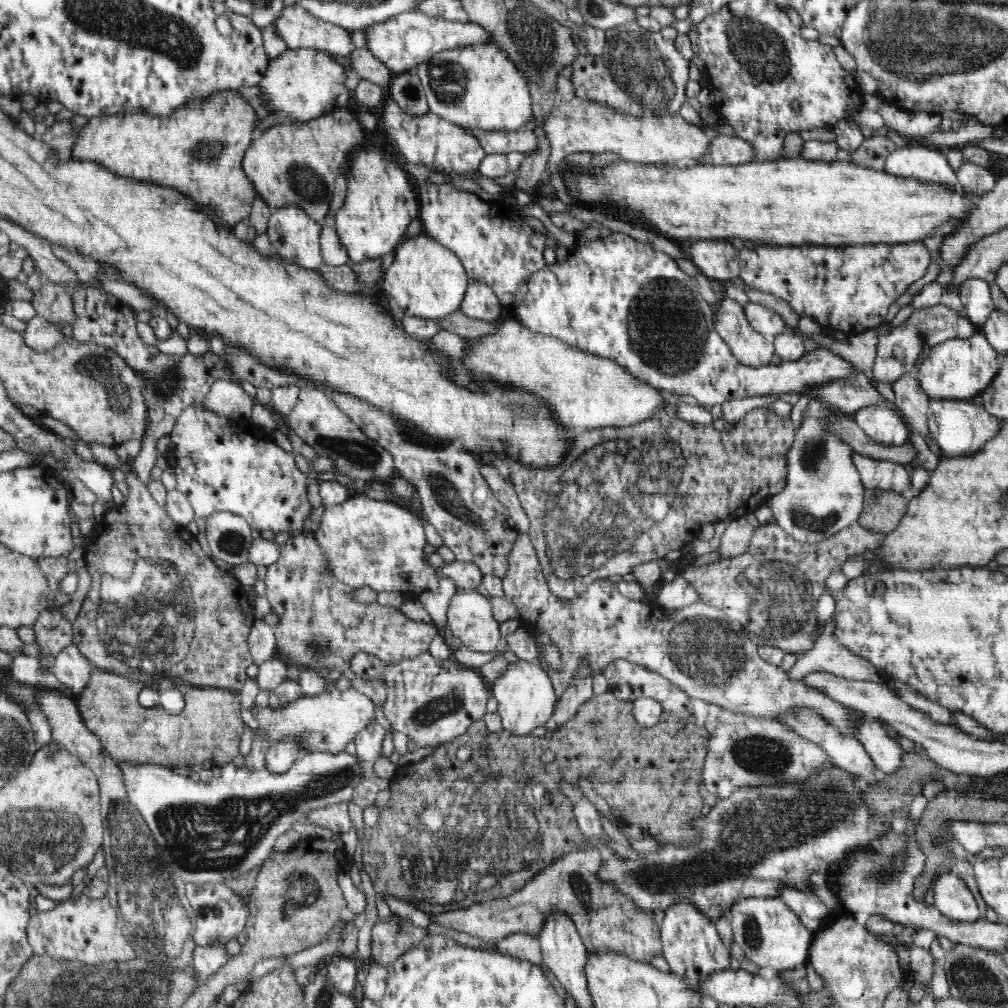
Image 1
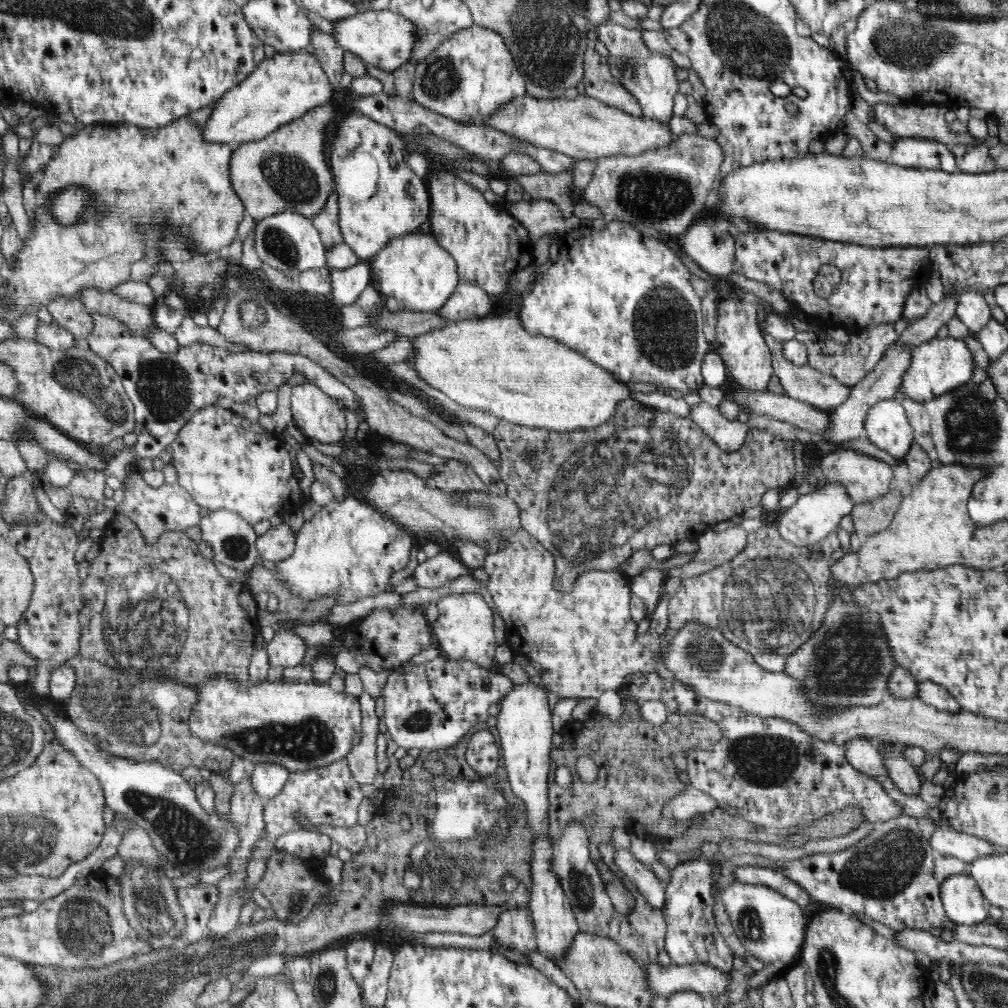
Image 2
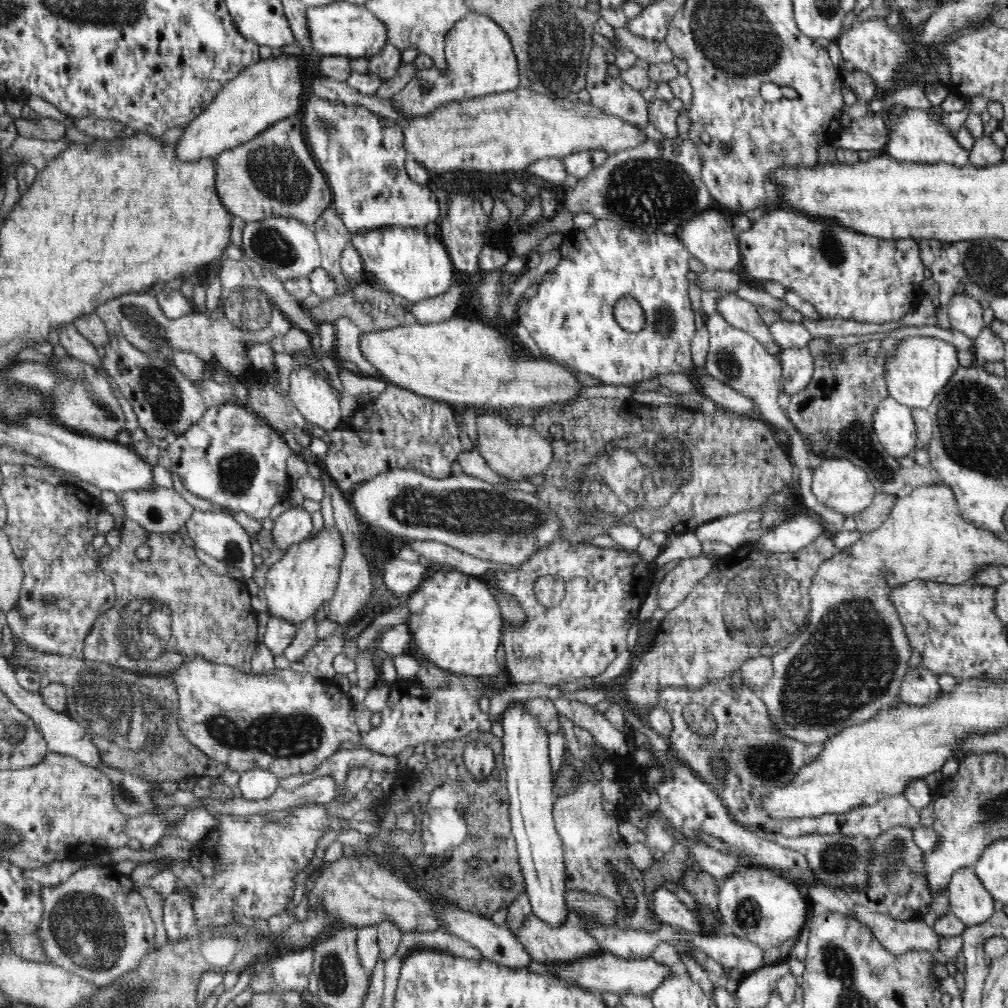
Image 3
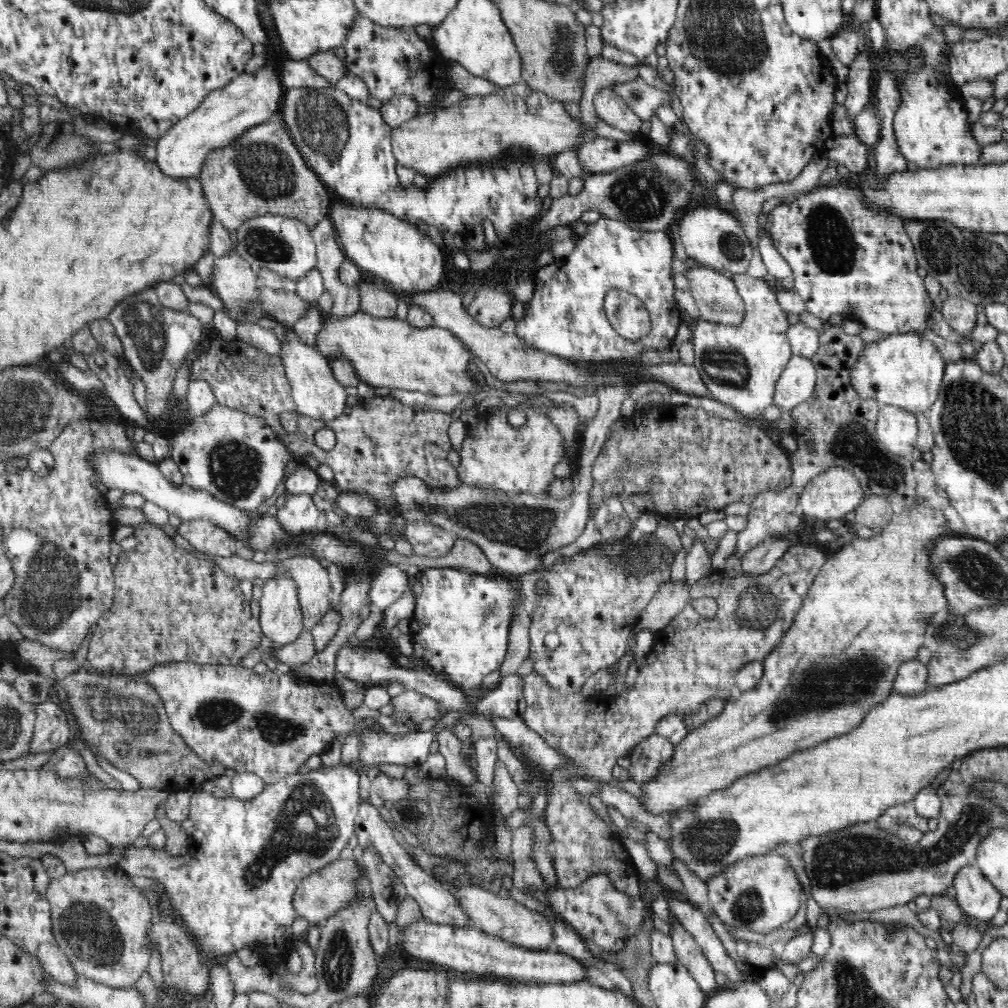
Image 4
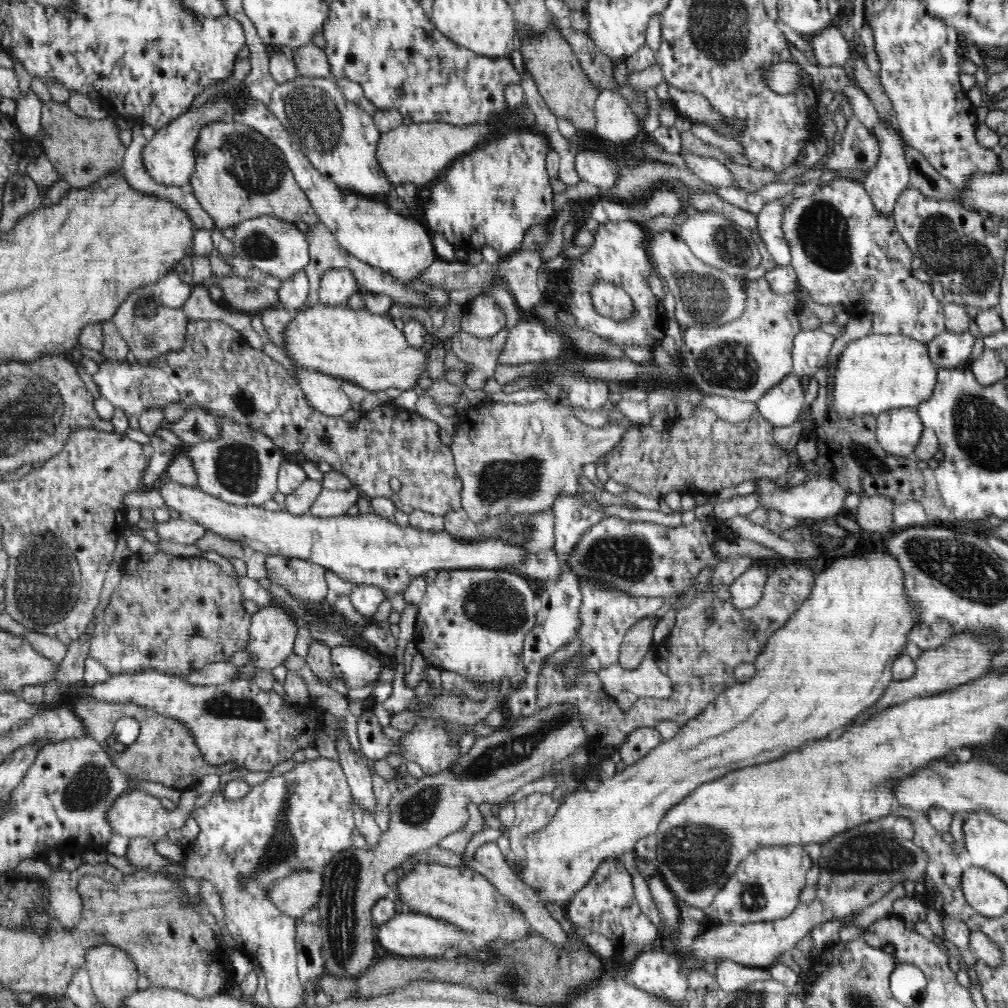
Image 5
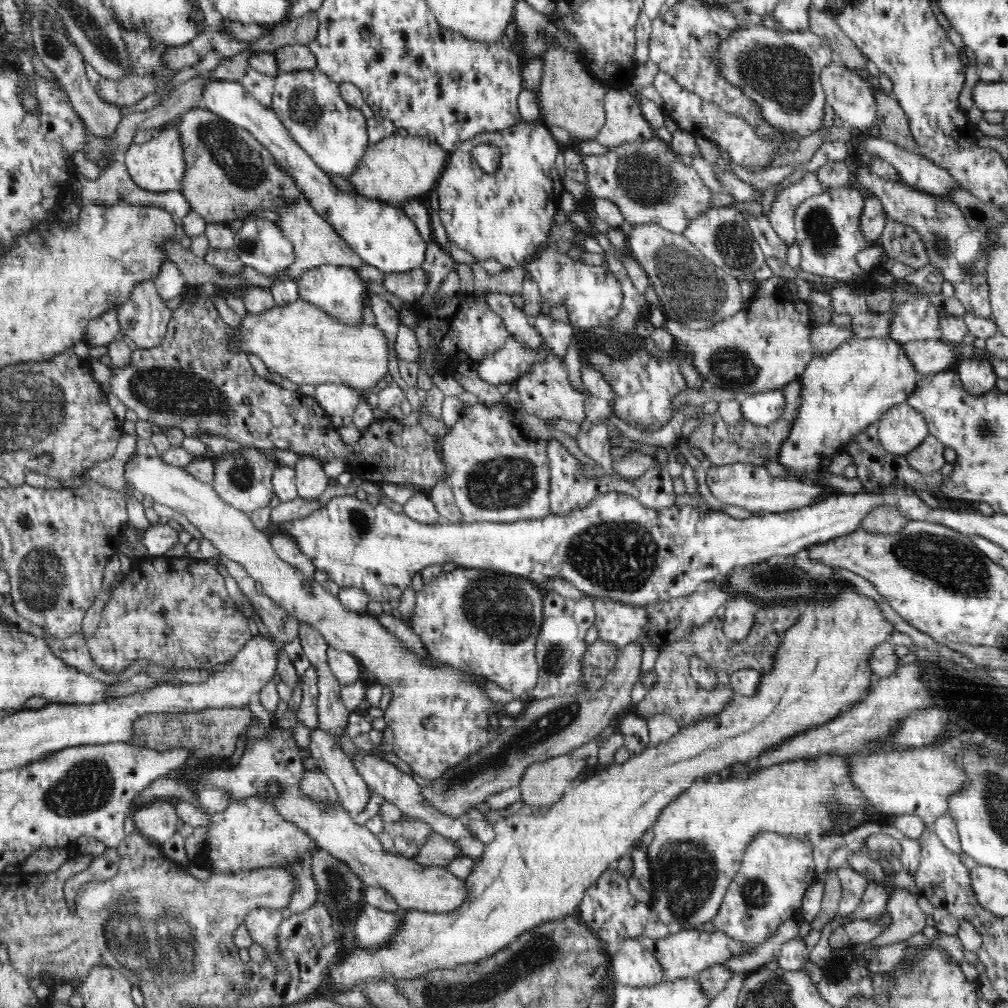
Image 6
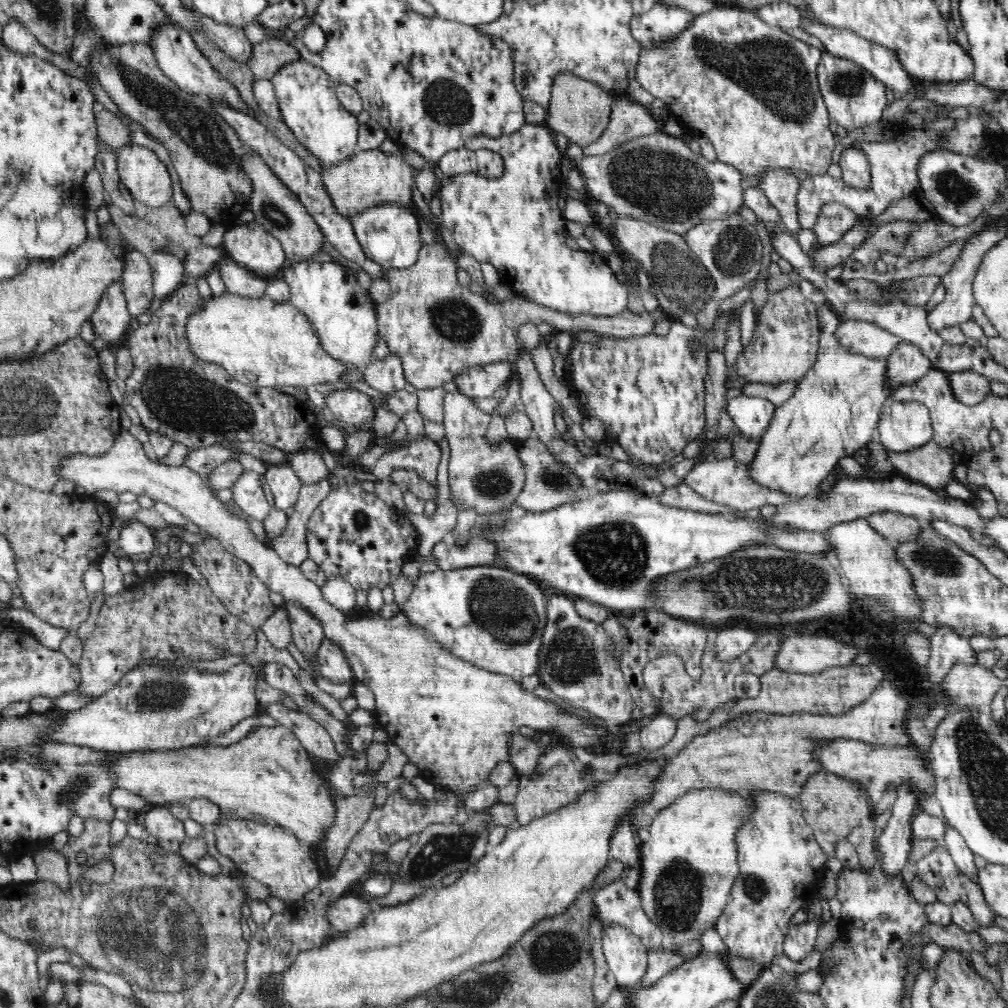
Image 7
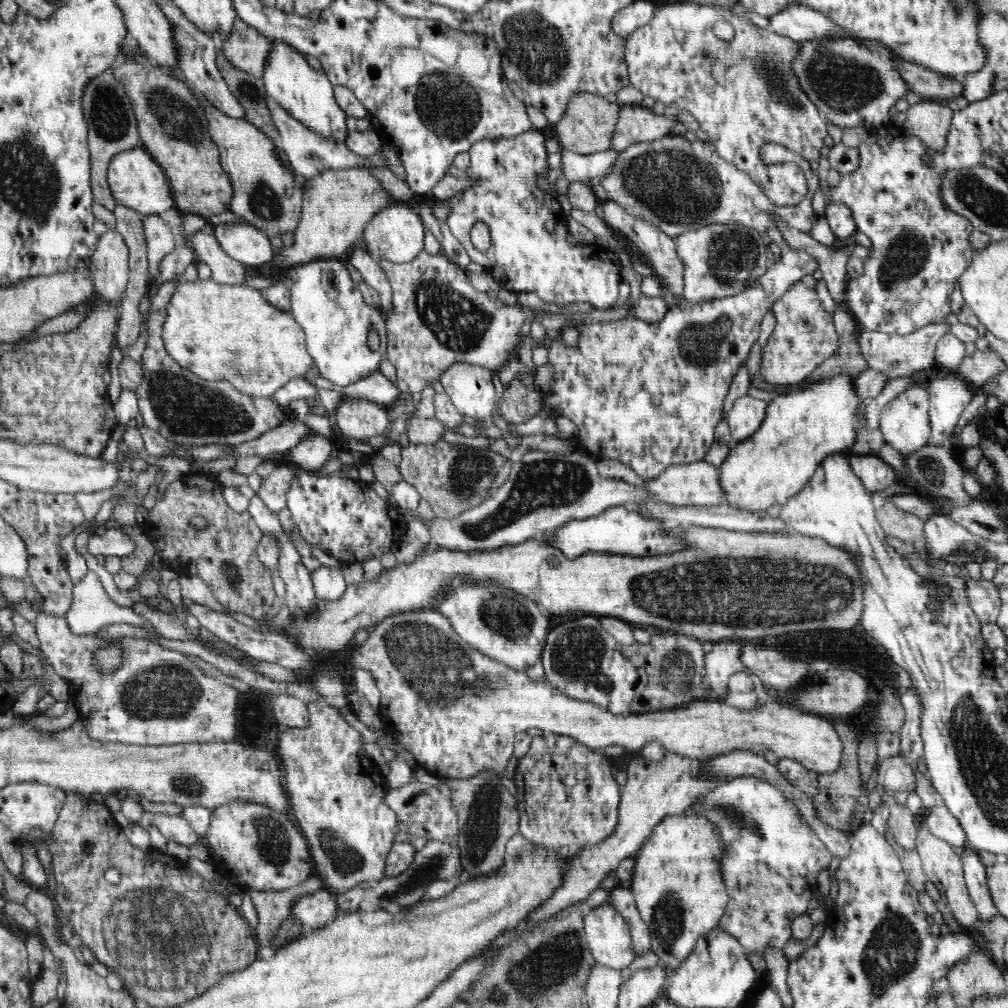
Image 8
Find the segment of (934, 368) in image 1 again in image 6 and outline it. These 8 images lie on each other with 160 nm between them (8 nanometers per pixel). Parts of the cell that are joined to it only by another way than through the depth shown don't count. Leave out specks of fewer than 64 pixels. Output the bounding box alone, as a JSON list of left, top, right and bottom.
[777,338,919,483]

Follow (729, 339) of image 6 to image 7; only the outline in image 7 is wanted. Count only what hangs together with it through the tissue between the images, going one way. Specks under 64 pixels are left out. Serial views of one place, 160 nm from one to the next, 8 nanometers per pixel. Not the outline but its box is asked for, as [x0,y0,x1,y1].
[376,243,821,390]

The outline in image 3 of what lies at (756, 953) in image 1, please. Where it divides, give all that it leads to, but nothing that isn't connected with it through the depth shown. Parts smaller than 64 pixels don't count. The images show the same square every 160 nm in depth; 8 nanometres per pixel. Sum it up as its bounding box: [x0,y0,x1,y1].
[719,866,809,949]

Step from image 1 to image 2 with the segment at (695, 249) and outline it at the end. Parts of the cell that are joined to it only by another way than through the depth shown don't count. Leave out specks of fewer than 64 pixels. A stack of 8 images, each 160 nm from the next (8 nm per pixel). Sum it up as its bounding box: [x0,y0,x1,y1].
[680,217,735,278]

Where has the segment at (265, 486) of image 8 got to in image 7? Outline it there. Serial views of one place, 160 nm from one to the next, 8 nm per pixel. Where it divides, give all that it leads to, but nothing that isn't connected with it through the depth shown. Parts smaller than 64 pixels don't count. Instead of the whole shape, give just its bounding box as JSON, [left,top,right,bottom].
[264,464,303,511]

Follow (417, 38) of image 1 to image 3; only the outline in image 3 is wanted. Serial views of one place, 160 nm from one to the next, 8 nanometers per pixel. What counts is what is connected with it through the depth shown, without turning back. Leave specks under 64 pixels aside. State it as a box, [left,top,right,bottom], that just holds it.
[306,1,388,59]

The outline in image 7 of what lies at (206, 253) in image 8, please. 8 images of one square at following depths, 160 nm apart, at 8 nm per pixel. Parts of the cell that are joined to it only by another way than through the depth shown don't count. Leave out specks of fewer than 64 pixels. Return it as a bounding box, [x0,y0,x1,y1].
[216,257,268,298]

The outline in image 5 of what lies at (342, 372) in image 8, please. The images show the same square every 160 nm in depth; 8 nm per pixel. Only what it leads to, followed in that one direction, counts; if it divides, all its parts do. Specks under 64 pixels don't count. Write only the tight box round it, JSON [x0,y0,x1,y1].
[319,269,358,306]

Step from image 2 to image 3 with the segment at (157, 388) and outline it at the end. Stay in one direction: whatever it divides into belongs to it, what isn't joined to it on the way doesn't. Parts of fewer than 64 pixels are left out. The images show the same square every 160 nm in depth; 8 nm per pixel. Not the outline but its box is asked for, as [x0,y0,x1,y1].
[103,334,240,442]

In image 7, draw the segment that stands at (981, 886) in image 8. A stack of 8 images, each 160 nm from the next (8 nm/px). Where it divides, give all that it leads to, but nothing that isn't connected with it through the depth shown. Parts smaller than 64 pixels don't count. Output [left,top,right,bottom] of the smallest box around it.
[941,817,979,883]

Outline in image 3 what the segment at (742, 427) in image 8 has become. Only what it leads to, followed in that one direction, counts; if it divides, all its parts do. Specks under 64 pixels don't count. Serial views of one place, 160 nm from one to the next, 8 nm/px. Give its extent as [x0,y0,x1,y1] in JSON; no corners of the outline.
[781,347,814,397]

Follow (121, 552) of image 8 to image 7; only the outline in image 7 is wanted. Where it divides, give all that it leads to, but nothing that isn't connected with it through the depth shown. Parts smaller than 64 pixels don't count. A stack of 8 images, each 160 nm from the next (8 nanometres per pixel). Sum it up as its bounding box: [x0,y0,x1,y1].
[107,519,155,555]

